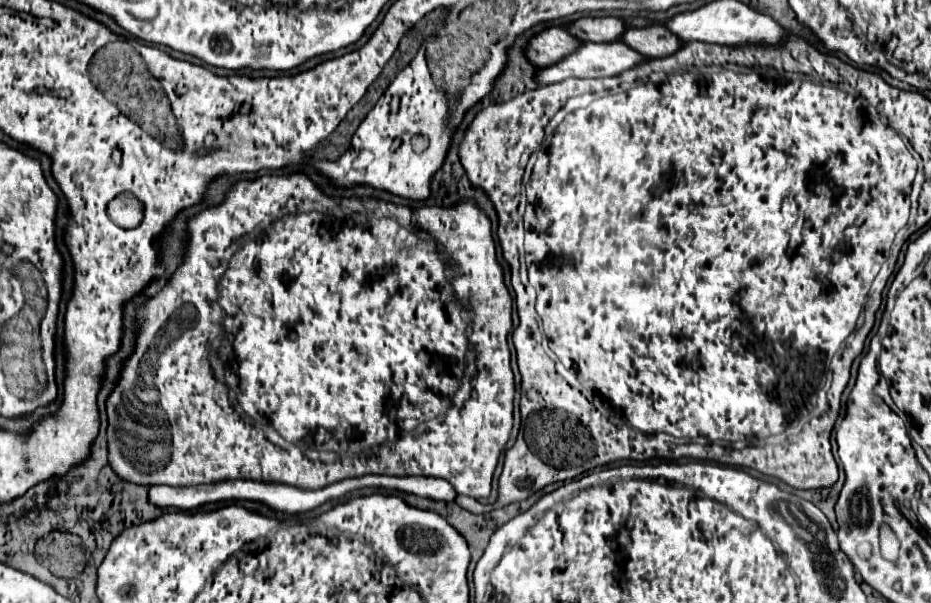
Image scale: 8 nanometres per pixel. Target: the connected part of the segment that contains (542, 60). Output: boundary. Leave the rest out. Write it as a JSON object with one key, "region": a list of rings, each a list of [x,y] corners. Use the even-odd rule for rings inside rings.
{"region":[[[550,26],[550,28],[544,28],[528,42],[524,54],[532,66],[544,68],[544,66],[556,64],[558,60],[562,60],[562,56],[568,56],[570,52],[574,52],[578,44],[580,42],[574,40],[564,26]]]}

